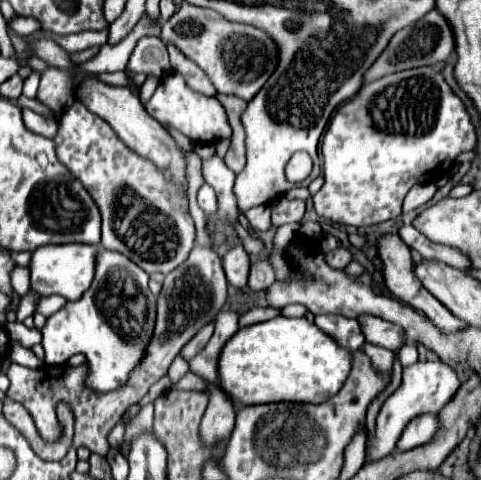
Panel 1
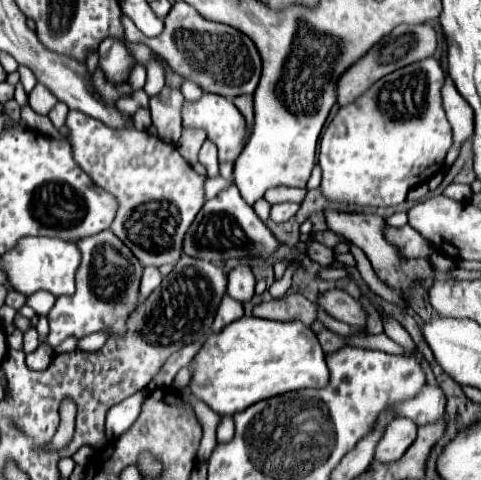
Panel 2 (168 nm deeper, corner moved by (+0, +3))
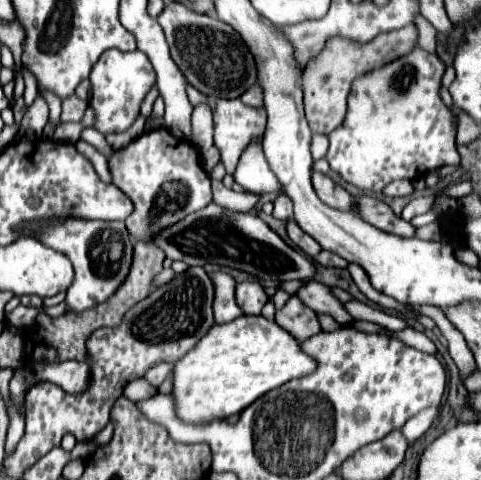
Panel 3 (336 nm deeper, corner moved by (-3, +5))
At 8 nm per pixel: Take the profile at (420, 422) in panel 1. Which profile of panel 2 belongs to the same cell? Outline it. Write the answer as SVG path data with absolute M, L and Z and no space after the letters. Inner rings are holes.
M396 418L396 422L390 422L376 444L374 462L396 462L402 458L410 444L416 440L416 432L416 424L408 418Z

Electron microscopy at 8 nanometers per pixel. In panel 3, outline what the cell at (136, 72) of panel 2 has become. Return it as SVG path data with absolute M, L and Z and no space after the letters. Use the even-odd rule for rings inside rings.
M156 83L153 85L151 90L148 92L140 106L140 114L145 118L148 118L152 112L153 104L158 97L159 91Z

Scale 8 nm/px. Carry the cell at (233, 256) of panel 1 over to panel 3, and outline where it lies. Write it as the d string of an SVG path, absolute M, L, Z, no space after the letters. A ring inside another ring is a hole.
M239 282L237 284L237 304L245 314L261 314L263 304L267 302L267 294L263 292L259 282Z

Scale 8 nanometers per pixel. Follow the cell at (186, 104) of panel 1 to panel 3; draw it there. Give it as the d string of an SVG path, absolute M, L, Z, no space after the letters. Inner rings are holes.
M239 98L237 100L217 100L215 102L215 112L213 112L213 126L215 126L215 146L221 154L221 162L227 170L227 174L235 172L235 166L239 162L239 156L243 154L243 150L247 148L247 144L255 138L261 136L261 132L265 130L265 110L263 108L251 108L245 106Z

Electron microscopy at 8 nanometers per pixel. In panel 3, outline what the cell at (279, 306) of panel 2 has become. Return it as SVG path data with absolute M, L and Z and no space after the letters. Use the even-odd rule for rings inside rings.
M291 296L281 308L275 310L275 322L289 334L293 334L299 342L321 332L317 314L311 308L307 308L297 296Z

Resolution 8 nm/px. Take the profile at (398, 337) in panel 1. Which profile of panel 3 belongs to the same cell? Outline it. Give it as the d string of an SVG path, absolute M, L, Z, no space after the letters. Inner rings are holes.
M309 280L299 292L297 296L301 296L301 300L315 310L317 314L329 314L331 318L335 318L341 326L349 326L353 322L351 314L345 310L345 304L341 300L335 298L335 294L331 292L331 288L323 282L317 280Z

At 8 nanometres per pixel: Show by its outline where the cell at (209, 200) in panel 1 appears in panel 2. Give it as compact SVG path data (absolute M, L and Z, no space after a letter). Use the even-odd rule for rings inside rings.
M218 176L218 178L210 178L208 182L206 182L206 186L204 186L204 190L206 190L206 198L214 198L218 192L222 192L224 188L228 188L230 186L230 180L224 180L222 176Z

